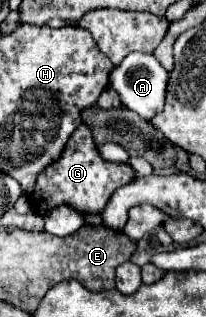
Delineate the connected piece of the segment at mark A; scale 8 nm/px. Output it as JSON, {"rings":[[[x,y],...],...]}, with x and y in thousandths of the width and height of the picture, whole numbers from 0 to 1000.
{"rings":[[[626,167],[568,211],[549,211],[549,230],[539,230],[539,249],[529,249],[529,274],[549,274],[578,293],[587,325],[607,338],[655,350],[694,375],[733,382],[743,363],[782,356],[782,338],[801,325],[811,224],[723,167]]]}

